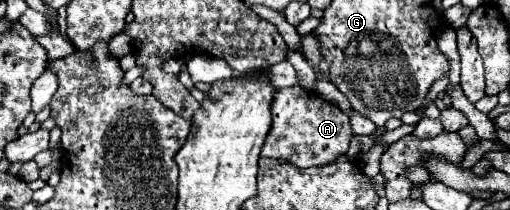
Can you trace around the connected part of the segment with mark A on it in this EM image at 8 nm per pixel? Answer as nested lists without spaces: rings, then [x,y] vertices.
[[[302,86],[280,88],[272,102],[272,130],[262,146],[262,156],[280,158],[300,168],[324,166],[336,156],[346,154],[352,140],[352,128],[348,116],[332,102],[320,98],[316,92]]]

